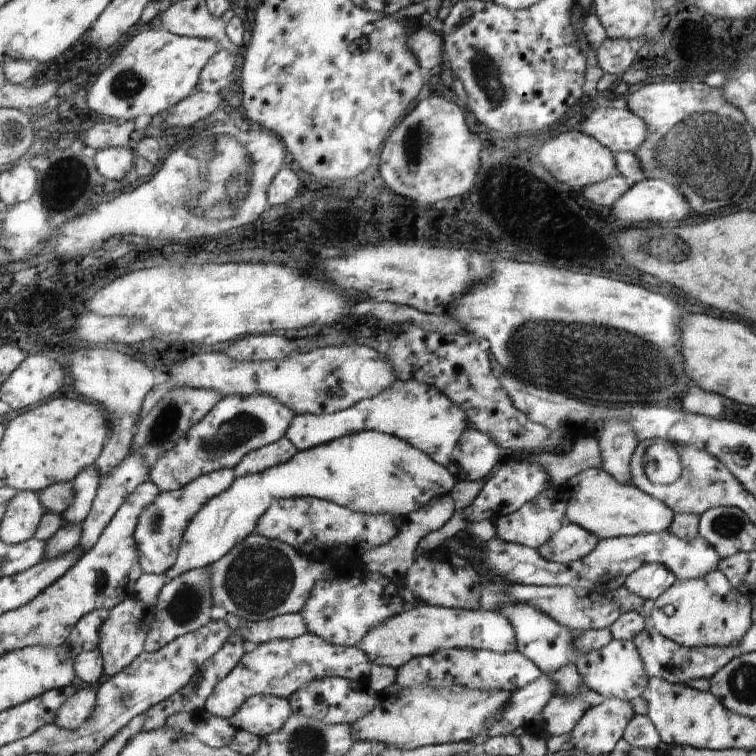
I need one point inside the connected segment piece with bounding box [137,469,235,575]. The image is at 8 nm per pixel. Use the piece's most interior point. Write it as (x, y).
(161, 531)

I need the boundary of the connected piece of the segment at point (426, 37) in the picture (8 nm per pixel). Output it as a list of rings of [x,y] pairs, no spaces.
[[[427,24],[411,34],[409,38],[409,49],[413,51],[417,61],[421,63],[422,70],[428,72],[438,66],[443,46],[441,35],[430,29]]]

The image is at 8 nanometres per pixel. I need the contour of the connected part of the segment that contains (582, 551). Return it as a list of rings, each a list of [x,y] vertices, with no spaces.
[[[569,522],[562,525],[538,549],[542,558],[568,565],[592,553],[598,541],[597,535]]]

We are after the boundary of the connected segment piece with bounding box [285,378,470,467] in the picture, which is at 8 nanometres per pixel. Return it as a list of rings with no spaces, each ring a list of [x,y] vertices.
[[[411,378],[407,381],[395,380],[392,386],[377,397],[357,402],[349,409],[337,413],[295,414],[285,437],[295,444],[298,451],[305,451],[346,434],[376,428],[376,432],[406,438],[406,442],[418,446],[418,450],[425,451],[442,466],[447,467],[447,464],[452,462],[453,450],[457,448],[461,434],[469,426],[468,415],[461,406],[451,401],[437,387]]]

